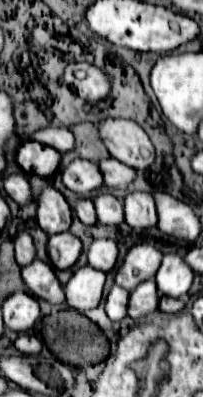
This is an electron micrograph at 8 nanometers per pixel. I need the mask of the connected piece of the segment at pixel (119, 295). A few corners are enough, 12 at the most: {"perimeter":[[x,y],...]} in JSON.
{"perimeter":[[113,284],[105,312],[117,322],[127,316],[129,292]]}

